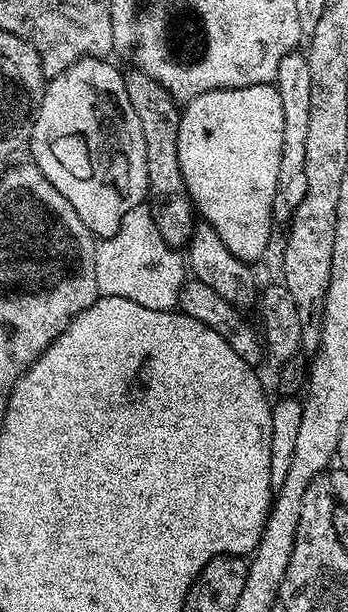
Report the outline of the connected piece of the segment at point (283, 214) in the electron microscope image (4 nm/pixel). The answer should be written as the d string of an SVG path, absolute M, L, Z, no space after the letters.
M296 51L281 59L273 82L281 95L281 115L285 115L285 127L281 135L281 167L277 167L277 195L273 199L273 221L283 227L290 222L301 199L305 199L305 135L309 135L309 98L313 95L313 83L309 79L309 59L306 52Z

